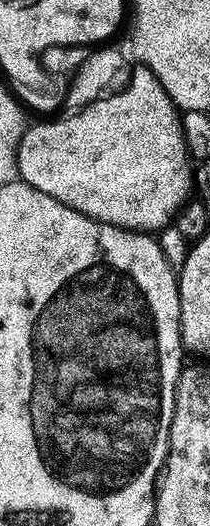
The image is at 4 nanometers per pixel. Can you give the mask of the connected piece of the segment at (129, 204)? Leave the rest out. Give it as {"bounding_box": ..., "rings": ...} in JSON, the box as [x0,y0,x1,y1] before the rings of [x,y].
{"bounding_box":[17,64,194,231],"rings":[[[138,64],[124,89],[91,103],[86,109],[79,109],[65,116],[69,117],[58,116],[56,119],[45,119],[42,120],[45,121],[42,125],[30,124],[26,128],[24,136],[21,137],[21,146],[17,149],[17,172],[20,180],[55,199],[59,199],[59,203],[63,203],[91,219],[101,221],[105,225],[118,225],[120,229],[132,229],[134,231],[149,231],[154,225],[157,231],[164,230],[177,217],[186,202],[190,200],[191,194],[189,192],[193,189],[192,167],[194,168],[194,166],[191,164],[189,148],[185,146],[185,135],[181,126],[182,114],[169,98],[163,83],[159,81],[157,76],[146,65]]]}

